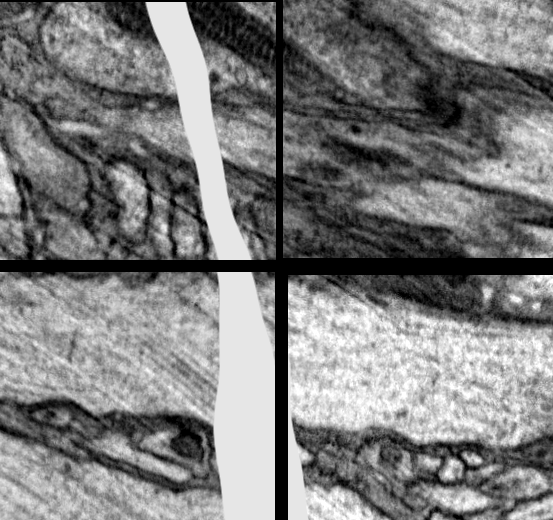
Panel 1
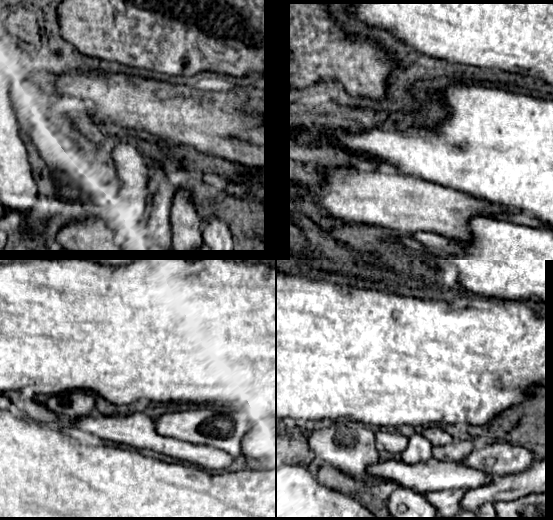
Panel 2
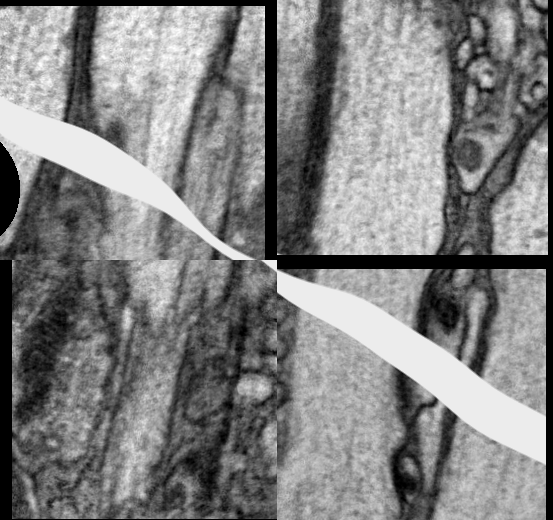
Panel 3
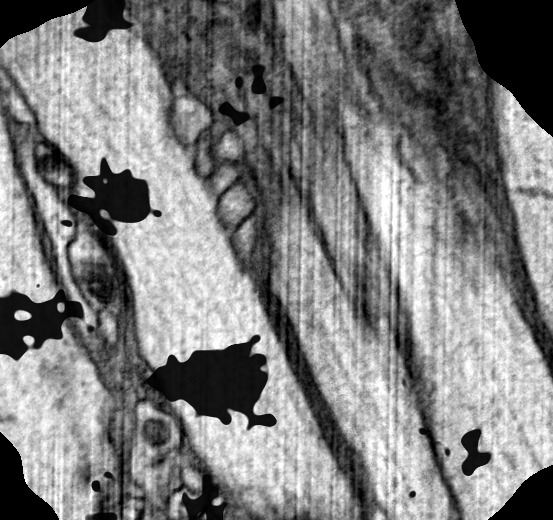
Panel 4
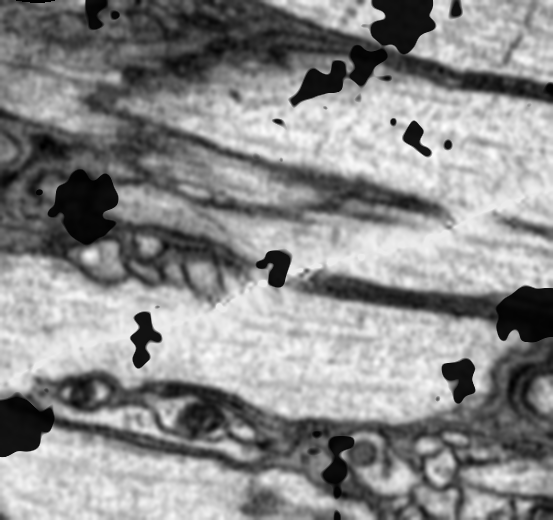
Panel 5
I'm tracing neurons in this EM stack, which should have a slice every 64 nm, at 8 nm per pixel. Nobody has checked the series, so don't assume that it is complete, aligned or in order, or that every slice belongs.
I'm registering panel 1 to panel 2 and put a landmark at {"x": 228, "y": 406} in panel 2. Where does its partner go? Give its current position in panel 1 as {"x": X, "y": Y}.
{"x": 193, "y": 422}

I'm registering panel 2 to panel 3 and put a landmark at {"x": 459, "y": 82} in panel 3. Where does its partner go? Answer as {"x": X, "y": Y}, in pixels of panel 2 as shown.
{"x": 410, "y": 429}

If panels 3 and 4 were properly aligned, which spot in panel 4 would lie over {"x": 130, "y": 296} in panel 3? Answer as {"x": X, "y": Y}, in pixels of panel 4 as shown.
{"x": 392, "y": 153}

